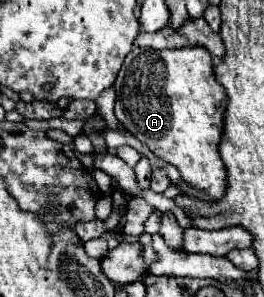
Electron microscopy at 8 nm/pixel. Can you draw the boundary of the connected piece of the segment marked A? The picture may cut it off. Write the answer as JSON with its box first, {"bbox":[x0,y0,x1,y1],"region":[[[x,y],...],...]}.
{"bbox":[116,46,226,200],"region":[[[202,46],[170,48],[156,54],[138,54],[134,48],[118,72],[116,118],[158,158],[174,164],[186,184],[204,190],[212,200],[222,198],[226,190],[226,170],[218,154],[224,106],[224,88],[216,84],[212,56]]]}

